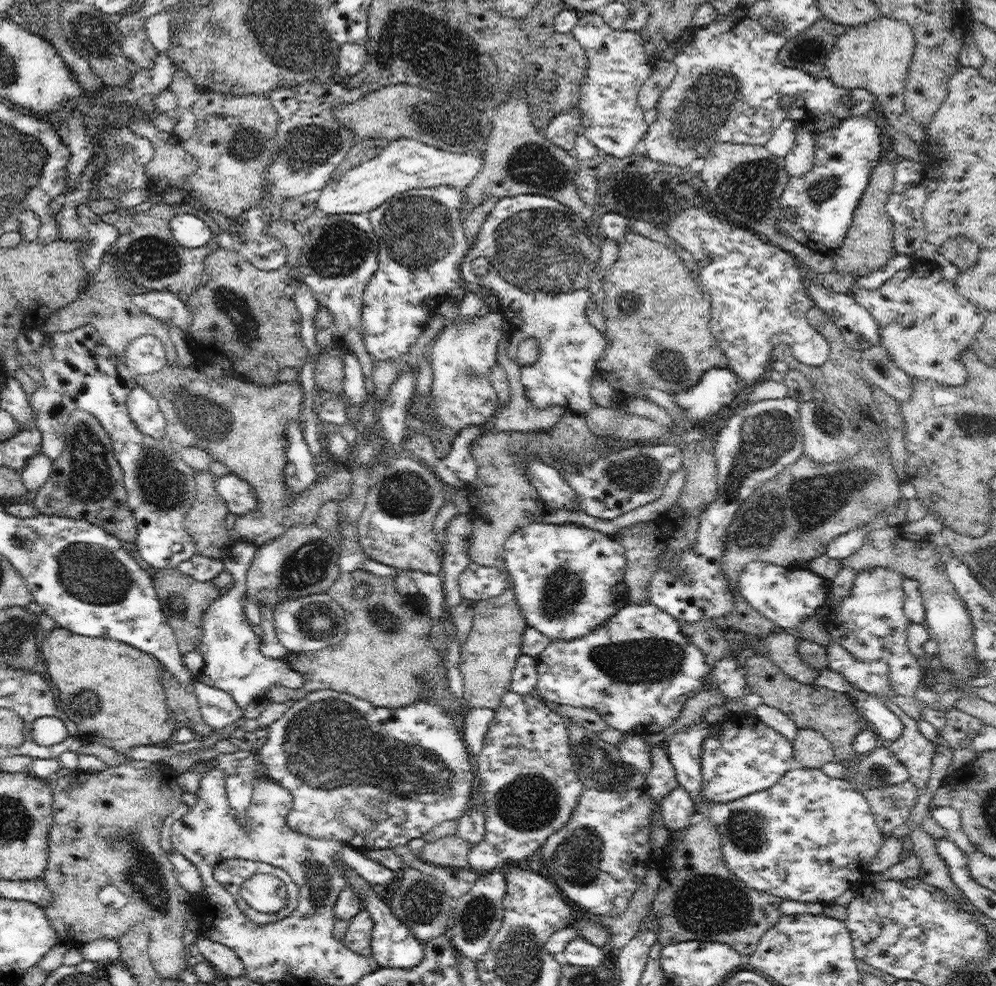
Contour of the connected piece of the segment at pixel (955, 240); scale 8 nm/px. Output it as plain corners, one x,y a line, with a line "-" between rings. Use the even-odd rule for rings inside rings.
964,235
950,237
939,246
939,253
959,268
959,272
972,268
978,258
980,246

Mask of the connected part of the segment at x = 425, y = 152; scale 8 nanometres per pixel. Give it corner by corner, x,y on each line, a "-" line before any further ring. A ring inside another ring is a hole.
414,138
390,140
389,145
376,158
348,169
340,180
329,181
317,200
317,214
368,214
401,192
442,184
455,187
462,192
483,167
484,161
485,150
453,153
428,146

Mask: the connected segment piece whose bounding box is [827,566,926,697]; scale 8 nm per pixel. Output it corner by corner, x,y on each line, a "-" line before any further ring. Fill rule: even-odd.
868,568
858,570
855,580
853,581
850,593
838,603
838,608
834,610
832,625
827,626
827,631
838,644
841,644
850,654
853,654
862,662
874,662
883,660
889,668
889,681
891,687
897,694
902,696
915,697
916,690
923,686
922,678
926,676
924,660
920,660
908,649
906,637
906,628
912,623
904,614
903,598
905,591
905,582
903,574
894,572
889,568

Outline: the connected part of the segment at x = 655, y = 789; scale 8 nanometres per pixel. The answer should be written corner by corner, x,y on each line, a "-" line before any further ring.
661,745
650,746
652,753
652,766
650,773
645,776
645,788
656,804
670,795
679,783
676,780
673,764
668,758
668,753

